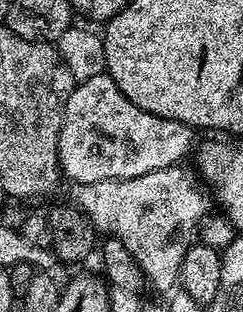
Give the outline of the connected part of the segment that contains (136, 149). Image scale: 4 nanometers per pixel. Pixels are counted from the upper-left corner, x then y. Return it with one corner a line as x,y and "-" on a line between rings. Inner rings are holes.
104,72
78,83
67,101
59,137
59,168
71,182
100,182
145,176
154,170
180,165
196,145
196,131
184,122
153,116
117,88

